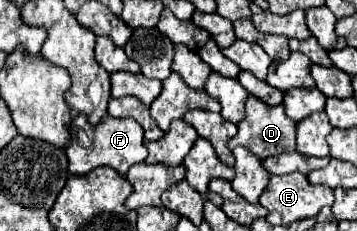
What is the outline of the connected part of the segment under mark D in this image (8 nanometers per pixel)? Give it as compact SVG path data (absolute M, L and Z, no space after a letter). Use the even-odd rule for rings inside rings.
M249 96L247 98L247 116L243 122L239 122L239 132L229 140L229 148L233 150L235 146L245 146L249 148L259 160L265 160L273 154L283 154L283 152L295 152L295 122L285 114L283 106L265 106L259 98Z

